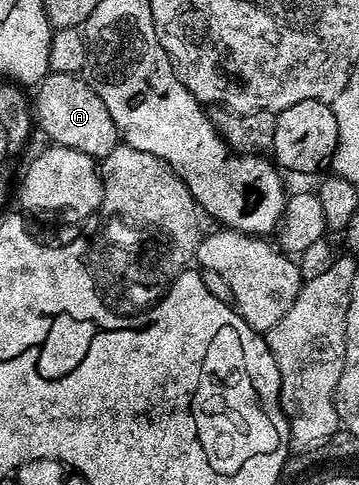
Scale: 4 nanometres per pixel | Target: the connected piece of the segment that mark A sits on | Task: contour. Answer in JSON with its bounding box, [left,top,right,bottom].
[31,72,119,160]

